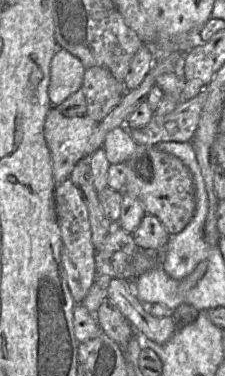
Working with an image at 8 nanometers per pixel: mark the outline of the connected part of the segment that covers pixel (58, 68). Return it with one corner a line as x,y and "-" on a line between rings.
59,49
50,64
48,96
57,106
82,88
85,67
82,62
65,49

